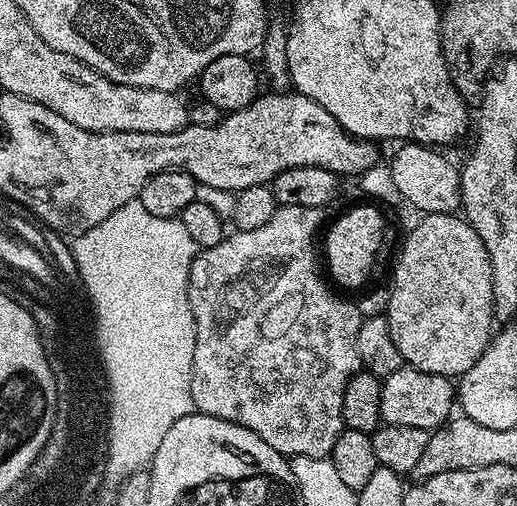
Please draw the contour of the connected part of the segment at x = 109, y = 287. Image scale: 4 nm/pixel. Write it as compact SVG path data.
M133 199L125 206L113 210L105 222L97 222L93 230L82 232L74 237L73 253L78 268L78 279L83 279L82 287L95 298L98 305L99 336L102 337L103 357L106 357L107 368L110 369L111 388L114 388L114 420L111 420L111 463L110 477L106 481L108 485L118 486L124 480L128 480L134 472L144 471L150 465L151 459L157 454L157 446L161 446L161 438L165 438L169 426L177 422L177 418L185 418L187 413L195 411L193 394L191 393L191 371L193 370L193 350L195 349L195 319L193 310L189 306L189 294L187 283L189 282L189 270L197 249L193 238L185 231L185 226L177 218L170 216L158 216L149 214L139 199Z

